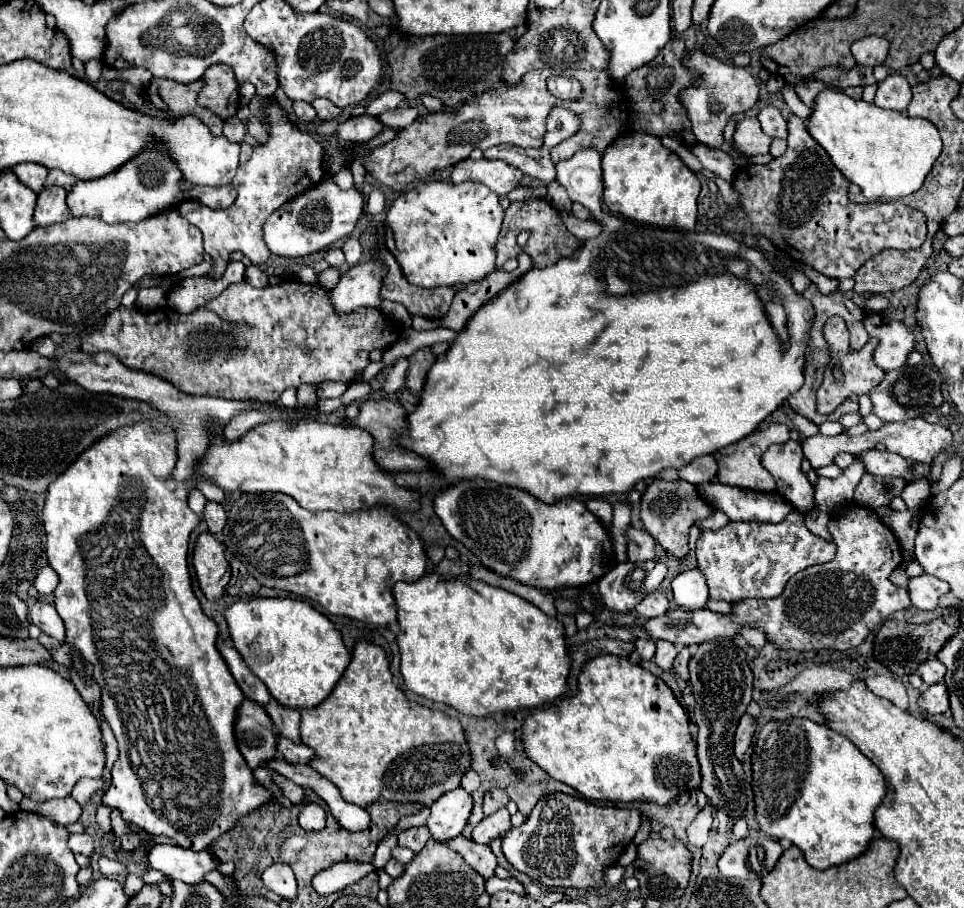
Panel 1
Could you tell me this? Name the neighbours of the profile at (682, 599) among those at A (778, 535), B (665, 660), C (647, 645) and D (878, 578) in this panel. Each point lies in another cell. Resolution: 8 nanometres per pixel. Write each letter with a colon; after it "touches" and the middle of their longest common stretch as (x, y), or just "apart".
A: touches (704, 580)
B: apart
C: apart
D: touches (690, 609)

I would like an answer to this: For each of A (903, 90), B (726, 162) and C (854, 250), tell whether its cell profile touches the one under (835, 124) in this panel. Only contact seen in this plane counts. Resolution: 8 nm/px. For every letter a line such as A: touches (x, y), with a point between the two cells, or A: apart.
A: touches (887, 109)
B: apart
C: touches (827, 153)

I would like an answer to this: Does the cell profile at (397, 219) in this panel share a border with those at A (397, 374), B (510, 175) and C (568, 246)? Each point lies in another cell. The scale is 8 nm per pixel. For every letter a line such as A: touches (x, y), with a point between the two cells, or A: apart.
A: apart
B: touches (476, 182)
C: touches (497, 238)

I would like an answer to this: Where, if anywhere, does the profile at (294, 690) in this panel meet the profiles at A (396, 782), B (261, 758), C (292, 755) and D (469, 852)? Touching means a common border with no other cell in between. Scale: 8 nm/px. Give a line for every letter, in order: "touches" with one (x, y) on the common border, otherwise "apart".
A: touches (332, 689)
B: touches (255, 701)
C: apart
D: apart

